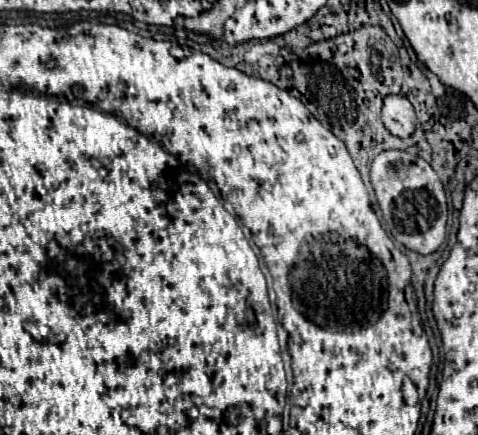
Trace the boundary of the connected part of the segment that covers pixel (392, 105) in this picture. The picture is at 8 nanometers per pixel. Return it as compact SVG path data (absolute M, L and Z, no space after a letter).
M396 94L386 96L382 106L382 122L394 136L408 138L414 132L414 122L416 122L416 114L408 98Z

